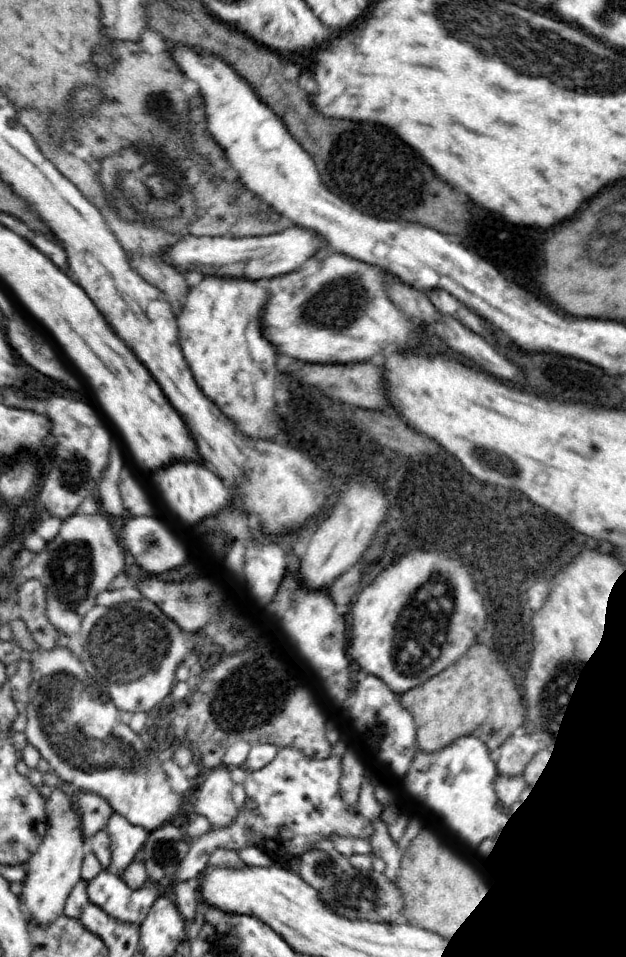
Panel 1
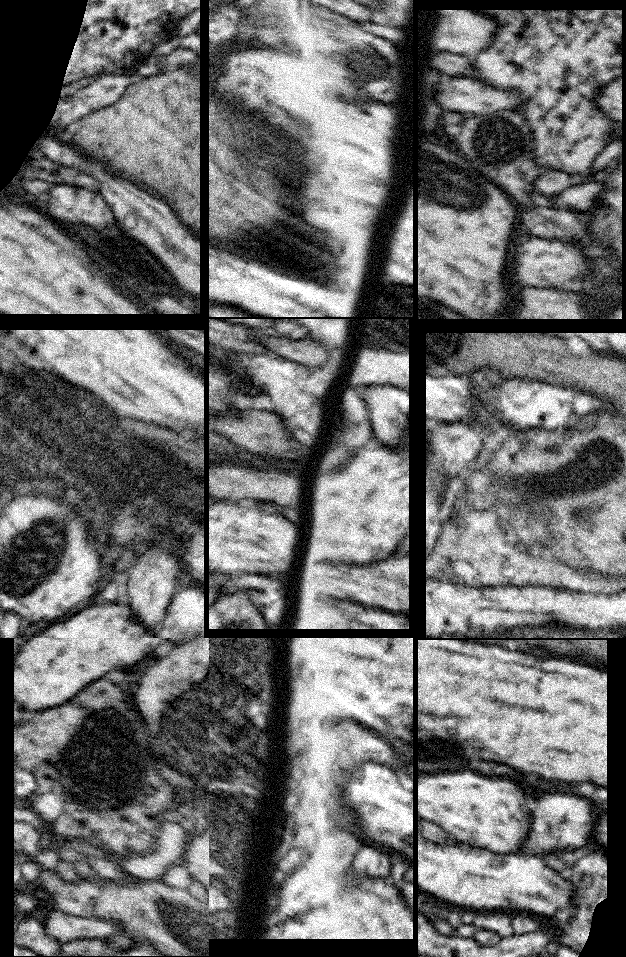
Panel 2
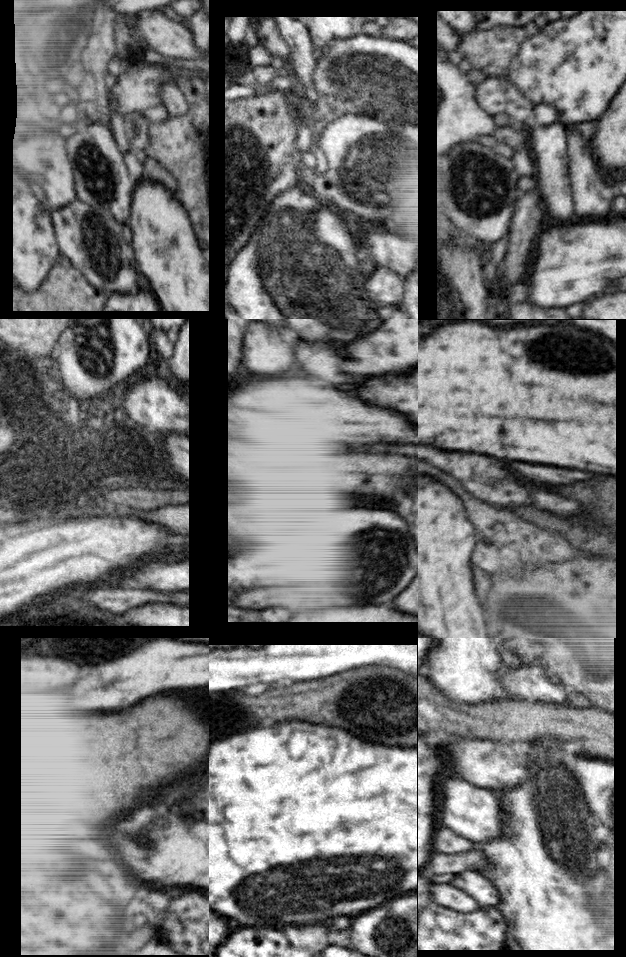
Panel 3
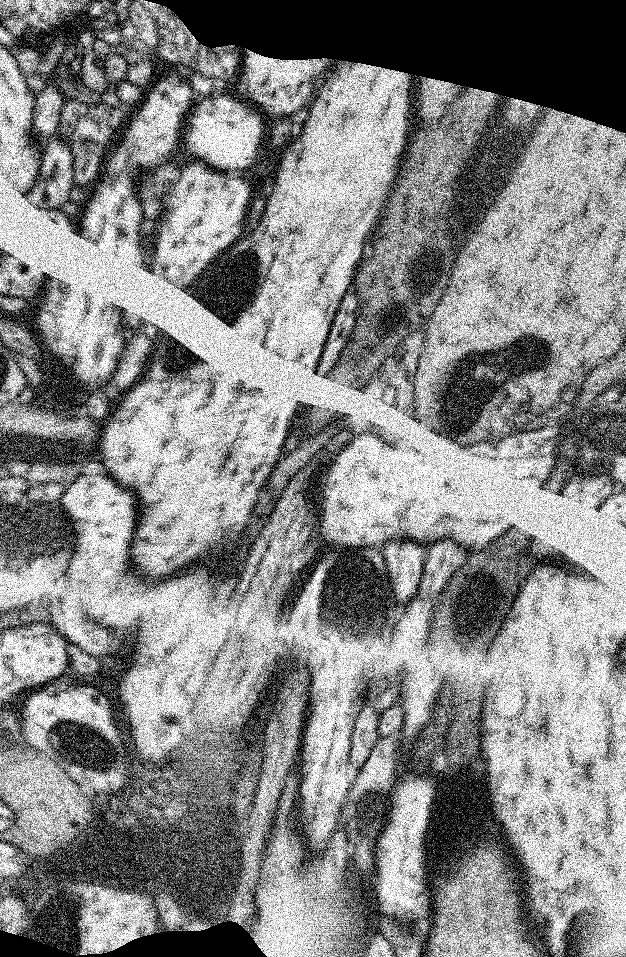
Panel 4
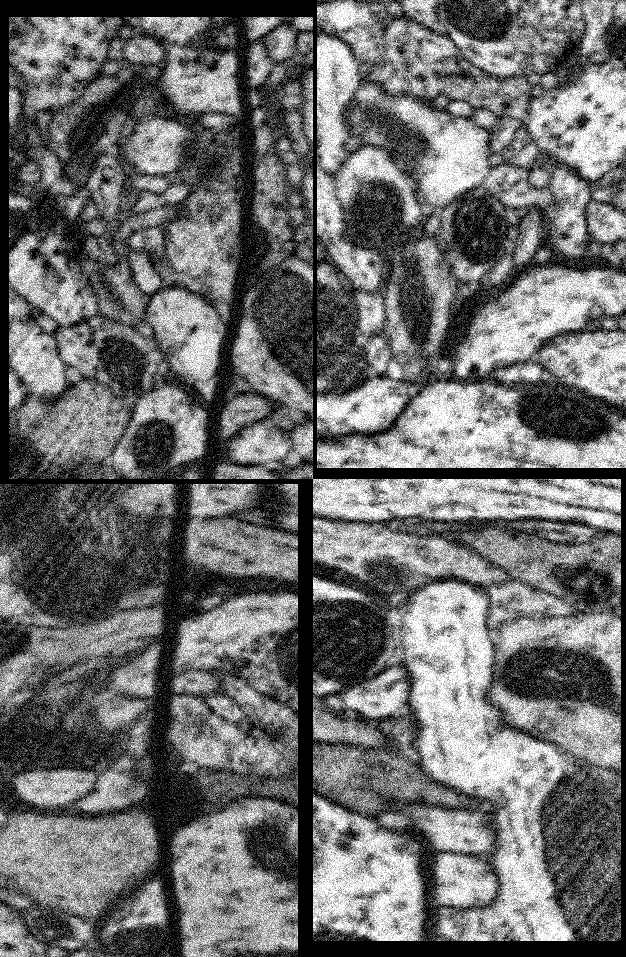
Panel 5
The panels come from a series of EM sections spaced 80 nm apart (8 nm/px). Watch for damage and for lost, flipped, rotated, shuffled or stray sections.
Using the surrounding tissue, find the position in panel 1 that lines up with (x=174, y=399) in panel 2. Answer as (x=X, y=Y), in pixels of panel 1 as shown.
(x=469, y=428)

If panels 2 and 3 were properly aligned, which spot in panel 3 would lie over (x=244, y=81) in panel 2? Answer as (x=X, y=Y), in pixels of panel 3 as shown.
(x=163, y=841)

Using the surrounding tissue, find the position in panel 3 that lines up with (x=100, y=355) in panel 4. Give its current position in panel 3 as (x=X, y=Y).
(x=538, y=288)

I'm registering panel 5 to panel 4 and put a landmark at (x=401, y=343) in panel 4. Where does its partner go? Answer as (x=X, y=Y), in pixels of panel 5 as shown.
(x=570, y=599)

